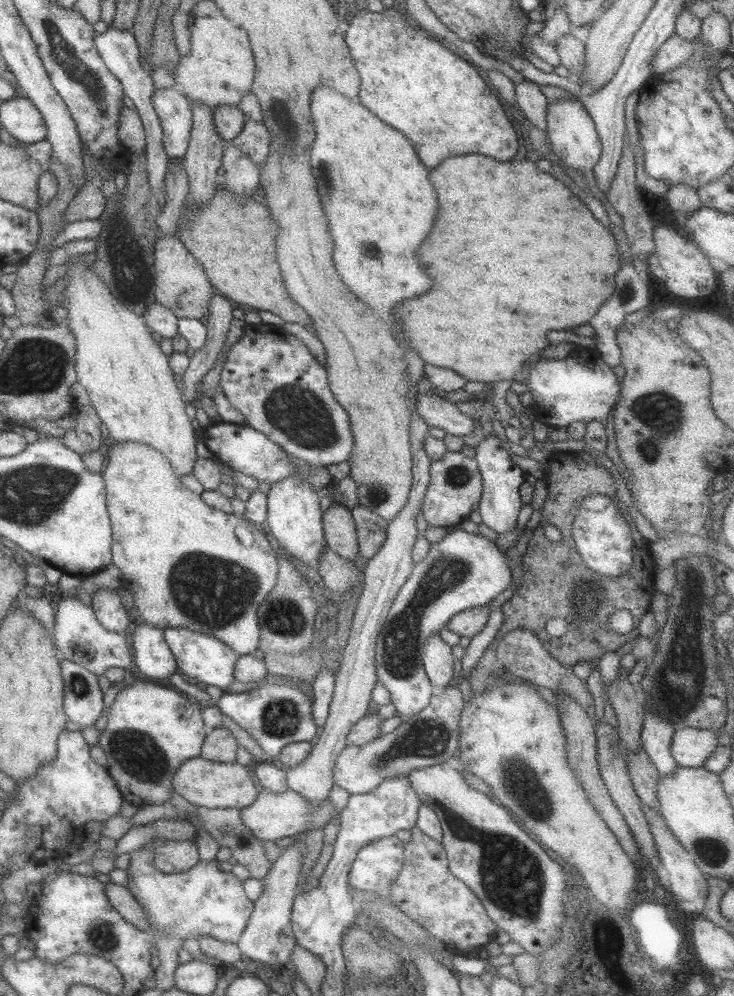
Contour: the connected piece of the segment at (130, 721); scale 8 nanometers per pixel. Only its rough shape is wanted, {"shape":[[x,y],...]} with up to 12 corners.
{"shape":[[136,682],[99,734],[123,800],[167,804],[201,754],[199,703]]}

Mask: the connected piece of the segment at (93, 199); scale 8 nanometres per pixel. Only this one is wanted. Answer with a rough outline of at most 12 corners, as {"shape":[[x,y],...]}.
{"shape":[[88,181],[63,213],[67,222],[97,219],[107,202]]}

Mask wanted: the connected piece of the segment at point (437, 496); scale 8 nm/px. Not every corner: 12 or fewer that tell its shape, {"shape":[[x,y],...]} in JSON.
{"shape":[[475,458],[431,462],[421,516],[459,526],[483,495]]}

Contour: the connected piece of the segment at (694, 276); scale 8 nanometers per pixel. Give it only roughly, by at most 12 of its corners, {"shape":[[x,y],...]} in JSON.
{"shape":[[654,225],[663,282],[682,298],[710,296],[718,273],[694,242]]}

